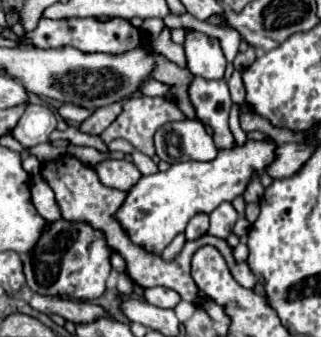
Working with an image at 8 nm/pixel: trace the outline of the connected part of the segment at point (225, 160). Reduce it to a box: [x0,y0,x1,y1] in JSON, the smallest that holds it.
[116,141,274,255]

